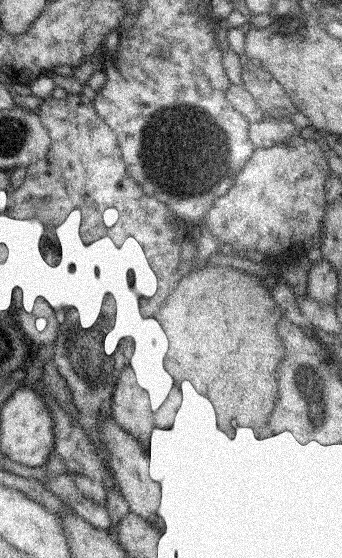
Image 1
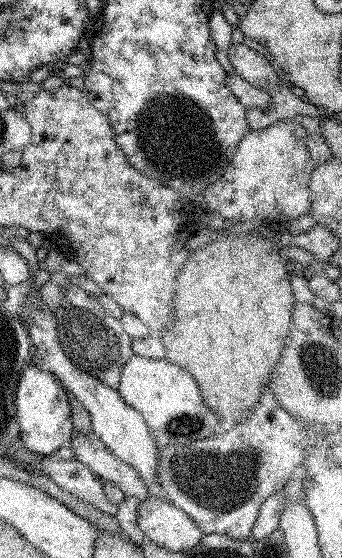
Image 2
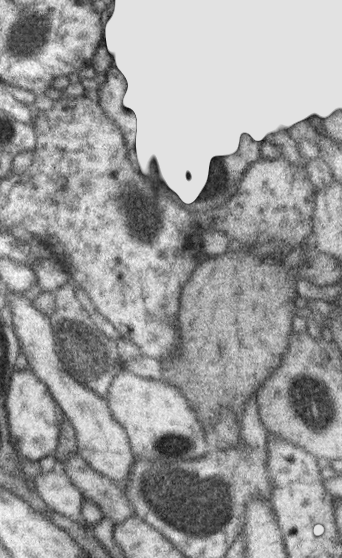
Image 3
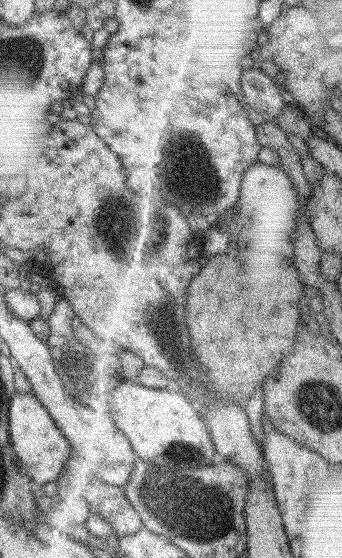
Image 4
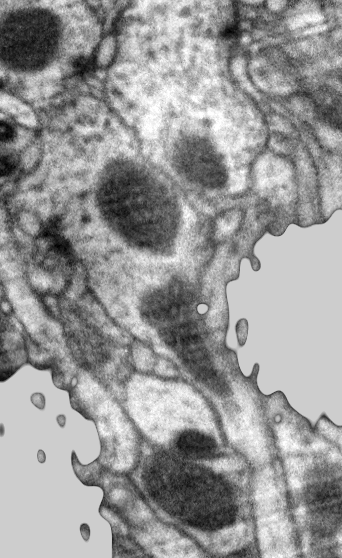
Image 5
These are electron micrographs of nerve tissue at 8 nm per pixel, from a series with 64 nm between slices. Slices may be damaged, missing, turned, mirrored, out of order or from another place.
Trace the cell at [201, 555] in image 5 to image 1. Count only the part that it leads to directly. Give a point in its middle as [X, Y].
[141, 540]

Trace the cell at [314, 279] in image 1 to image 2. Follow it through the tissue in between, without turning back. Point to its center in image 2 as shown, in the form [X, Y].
[321, 243]

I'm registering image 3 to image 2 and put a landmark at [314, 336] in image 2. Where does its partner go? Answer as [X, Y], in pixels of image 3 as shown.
[304, 367]

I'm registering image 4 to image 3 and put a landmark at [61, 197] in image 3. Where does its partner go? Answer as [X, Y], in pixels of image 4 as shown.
[54, 222]

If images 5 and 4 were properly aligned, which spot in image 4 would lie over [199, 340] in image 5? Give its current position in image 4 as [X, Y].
[191, 351]

